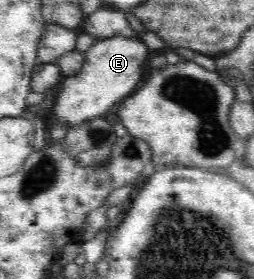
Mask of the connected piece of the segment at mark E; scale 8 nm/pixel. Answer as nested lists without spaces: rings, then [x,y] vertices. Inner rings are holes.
[[[140,37],[97,39],[85,52],[84,66],[62,82],[62,89],[51,112],[54,120],[70,129],[108,114],[114,104],[122,102],[138,87],[138,82],[142,82],[140,77],[147,72],[144,62],[148,56],[150,49]]]

